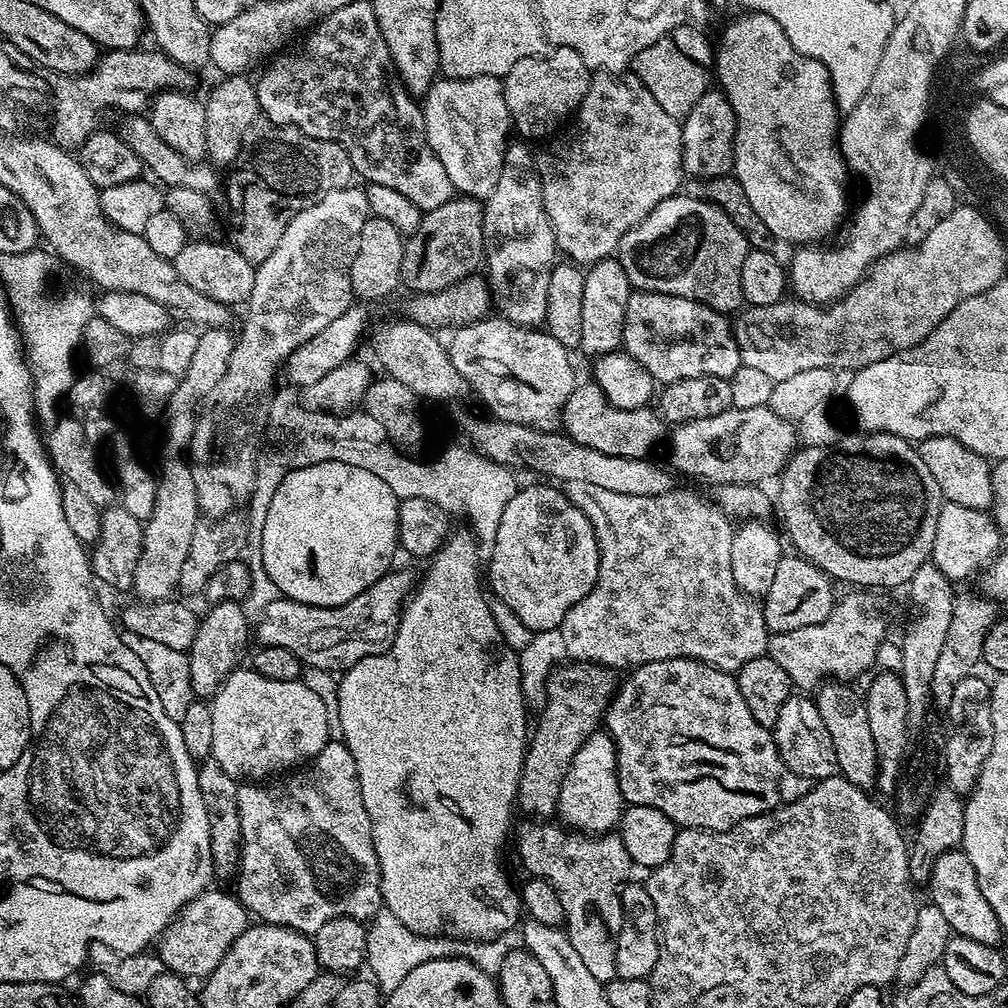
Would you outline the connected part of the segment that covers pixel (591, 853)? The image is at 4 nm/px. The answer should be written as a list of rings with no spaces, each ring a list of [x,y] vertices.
[[[530,822],[528,823],[530,825],[521,830],[520,837],[516,840],[516,846],[520,850],[520,860],[528,871],[527,875],[544,879],[557,891],[565,911],[564,924],[577,946],[583,945],[584,932],[596,932],[598,939],[608,943],[608,952],[614,954],[618,950],[618,934],[624,925],[620,891],[629,883],[631,876],[628,875],[634,872],[630,854],[626,854],[626,846],[618,834],[589,836],[575,830],[565,830],[559,823],[556,823],[557,825],[552,823],[556,822]]]

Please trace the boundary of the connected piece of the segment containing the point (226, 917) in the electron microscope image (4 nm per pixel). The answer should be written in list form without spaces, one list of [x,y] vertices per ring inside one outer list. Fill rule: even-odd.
[[[205,890],[200,896],[177,911],[173,921],[158,938],[158,955],[165,969],[176,976],[208,977],[222,962],[233,942],[250,927],[250,913],[231,891]]]

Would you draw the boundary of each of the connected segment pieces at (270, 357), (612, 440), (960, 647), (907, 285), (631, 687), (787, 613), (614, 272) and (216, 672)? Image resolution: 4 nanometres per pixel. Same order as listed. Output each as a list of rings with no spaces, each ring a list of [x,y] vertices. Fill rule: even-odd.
[[[336,186],[331,190],[325,191],[319,198],[313,200],[310,206],[306,206],[306,210],[302,210],[293,220],[290,220],[286,230],[282,230],[282,239],[278,241],[278,246],[274,246],[270,258],[266,258],[262,263],[255,265],[254,290],[248,295],[246,301],[248,313],[244,316],[244,329],[241,330],[240,336],[238,332],[238,335],[235,337],[236,345],[230,354],[230,364],[226,366],[226,372],[222,374],[222,378],[214,386],[214,390],[210,390],[210,394],[206,394],[203,402],[198,405],[196,425],[192,435],[188,437],[186,445],[188,465],[194,474],[198,506],[205,517],[217,518],[230,515],[235,513],[241,506],[247,505],[248,501],[252,499],[252,491],[256,485],[256,457],[262,443],[264,425],[268,423],[268,411],[272,405],[272,397],[278,388],[278,385],[276,385],[276,375],[279,372],[281,375],[282,365],[290,358],[290,354],[294,354],[294,350],[298,350],[304,342],[310,342],[310,338],[314,338],[314,334],[318,334],[318,330],[323,330],[325,326],[330,326],[330,322],[334,322],[334,318],[338,318],[338,314],[342,314],[347,308],[353,307],[354,293],[352,291],[352,283],[350,282],[350,266],[354,262],[354,254],[358,254],[360,231],[362,226],[366,226],[370,213],[364,188],[360,186],[358,188],[344,187]]]
[[[594,382],[577,383],[570,398],[566,398],[562,428],[567,436],[574,438],[576,444],[590,446],[590,450],[600,450],[607,456],[638,460],[651,457],[660,439],[666,436],[664,419],[655,407],[645,406],[634,410],[616,408]]]
[[[980,596],[955,597],[950,630],[946,630],[946,642],[942,642],[942,654],[938,654],[938,666],[934,670],[932,683],[932,704],[940,707],[940,710],[946,710],[950,706],[954,698],[954,686],[958,686],[962,678],[971,676],[977,671],[976,663],[979,665],[984,658],[986,634],[998,619],[997,605],[991,599]]]
[[[958,206],[949,216],[942,218],[942,222],[938,222],[938,226],[934,226],[934,230],[930,230],[930,234],[926,236],[923,244],[915,245],[915,247],[901,246],[888,256],[883,256],[878,263],[873,264],[872,271],[868,273],[867,277],[861,280],[860,283],[855,284],[841,300],[835,300],[832,304],[821,306],[819,304],[808,304],[805,300],[799,298],[785,298],[770,306],[745,307],[734,320],[734,331],[738,342],[738,350],[740,351],[740,363],[751,366],[753,370],[759,370],[759,372],[769,376],[771,380],[777,381],[782,378],[790,378],[801,370],[818,370],[819,368],[833,370],[849,368],[849,370],[855,370],[865,368],[874,362],[882,362],[902,350],[914,347],[918,342],[925,340],[948,317],[950,310],[954,310],[954,306],[966,302],[966,298],[974,298],[974,294],[982,294],[982,290],[990,290],[990,286],[994,286],[999,280],[1005,279],[1004,244],[1000,241],[1000,236],[996,233],[994,225],[996,224],[991,219],[988,219],[980,211],[979,207],[964,208],[964,206]]]
[[[678,658],[633,667],[627,676],[628,682],[625,686],[623,683],[616,695],[612,697],[606,713],[606,731],[616,743],[616,773],[625,805],[654,806],[654,810],[662,810],[662,814],[666,814],[666,818],[673,820],[680,828],[702,828],[705,832],[725,832],[735,824],[741,824],[746,818],[760,816],[763,812],[772,812],[784,804],[793,804],[814,786],[813,781],[806,779],[805,776],[794,774],[794,770],[790,770],[790,766],[782,762],[782,754],[778,754],[776,740],[771,731],[762,727],[754,718],[754,714],[750,714],[750,706],[746,706],[746,698],[742,698],[742,690],[738,690],[738,682],[733,673],[723,672],[697,660]]]
[[[784,554],[778,562],[770,590],[762,597],[762,607],[769,633],[802,630],[802,626],[814,626],[832,613],[838,596],[832,593],[833,581],[818,566],[814,566],[799,554]]]
[[[609,258],[591,265],[584,272],[582,286],[582,338],[579,351],[591,358],[599,358],[611,352],[621,351],[624,342],[624,319],[626,302],[631,298],[634,289],[622,270],[619,259]]]
[[[228,601],[211,605],[207,610],[207,614],[200,619],[198,632],[187,652],[192,692],[195,697],[203,700],[215,696],[225,678],[239,667],[248,638],[250,640],[252,636],[250,618],[245,614],[241,603]]]

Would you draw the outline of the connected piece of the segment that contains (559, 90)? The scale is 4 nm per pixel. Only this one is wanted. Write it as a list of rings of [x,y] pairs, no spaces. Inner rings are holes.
[[[557,48],[543,56],[527,56],[514,62],[514,66],[510,66],[510,70],[502,77],[513,129],[524,136],[551,137],[559,133],[580,107],[589,79],[590,70],[586,62],[582,62],[578,53],[569,48]]]

